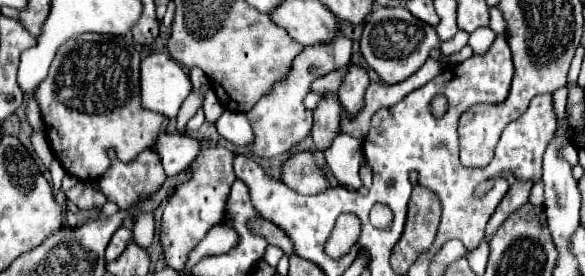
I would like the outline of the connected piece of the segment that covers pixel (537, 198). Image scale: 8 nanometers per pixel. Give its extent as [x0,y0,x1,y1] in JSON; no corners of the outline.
[530,180,544,206]

